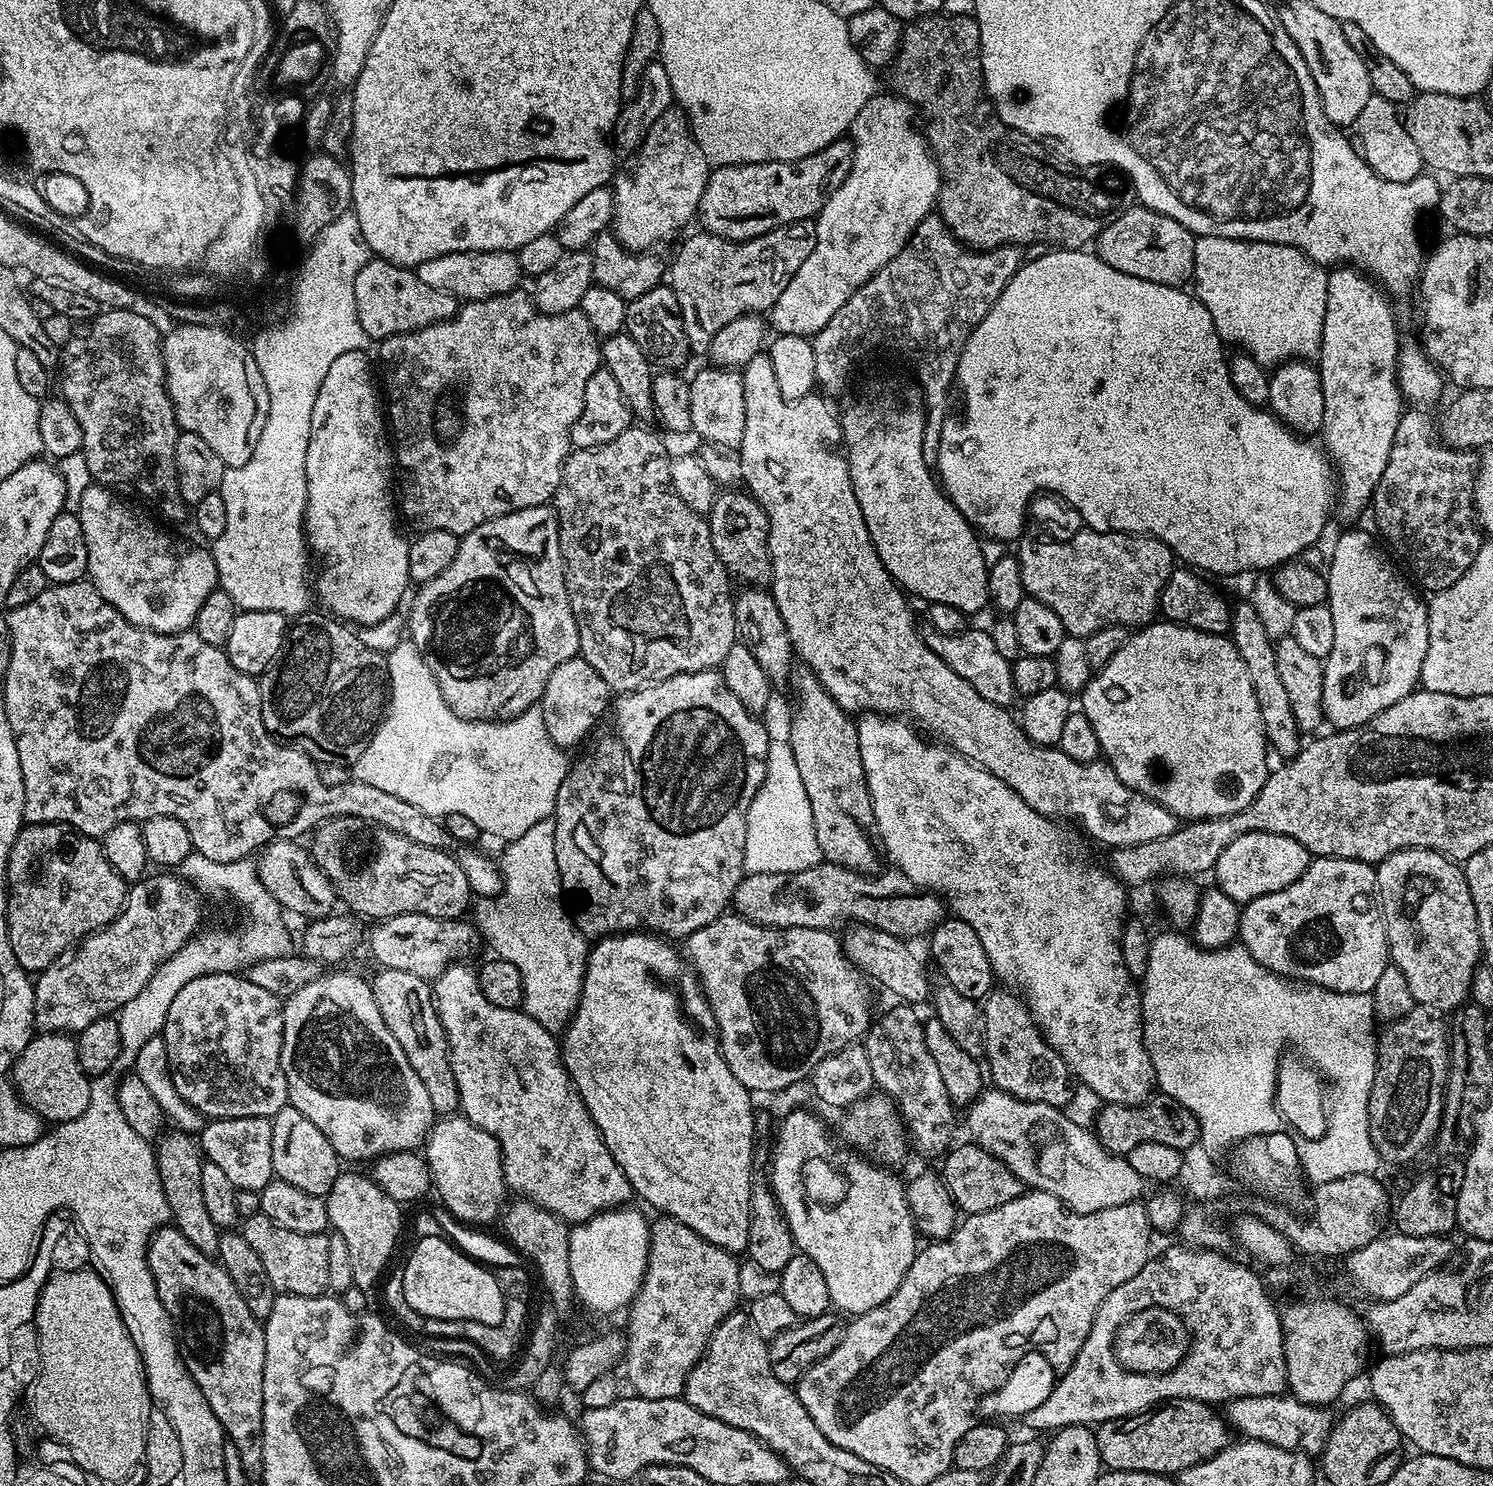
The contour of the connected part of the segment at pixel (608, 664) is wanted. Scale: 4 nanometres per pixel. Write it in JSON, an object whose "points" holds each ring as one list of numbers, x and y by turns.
{"points":[[633,426,627,428,622,434,618,434,618,438,614,438,614,442,606,442,597,448,578,448,568,453,568,461,564,464,564,473,560,479,560,485,556,487,556,494,554,497,554,507,556,510,556,521,560,527,560,549,562,550,562,558,564,559,564,581,566,582,566,590,570,598,570,610,576,619,578,626,578,638,580,639,579,655,583,656,586,662,590,662,590,666,594,666,594,670,598,670,598,674,608,683,609,689,613,693,623,694,625,692,637,692,640,688,645,688,651,684,657,684,663,680,674,678,683,672,706,672,709,670,716,670,723,665,726,654,730,654,730,646,737,643,738,640,738,625,734,618,734,606,732,601,734,599,734,588,731,588,730,577,728,571,724,568,724,563,718,558,718,554,714,550,714,542,710,538,710,530,708,529,708,521,703,515,694,510,690,510,690,506,686,506,686,502,682,502,682,498,678,498,678,494,672,489,670,482,670,466,672,460,668,456,668,448,651,432,648,428,639,428]]}

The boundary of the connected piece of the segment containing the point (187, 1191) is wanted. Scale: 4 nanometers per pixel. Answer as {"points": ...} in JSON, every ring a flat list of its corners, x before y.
{"points":[[179,1130,170,1132,161,1135,154,1148,162,1194,166,1194,168,1215,174,1227,190,1242,190,1246,198,1246,202,1254,215,1257,221,1229,217,1228,214,1218,210,1218,202,1198,202,1166,205,1161,197,1141,189,1133]]}

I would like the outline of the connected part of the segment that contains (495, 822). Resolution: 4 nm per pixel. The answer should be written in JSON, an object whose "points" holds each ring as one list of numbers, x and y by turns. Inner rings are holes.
{"points":[[402,642,398,646,394,646,394,650,387,653,386,659,390,681,388,707,383,720,376,728,376,733,372,735,370,746,366,746,362,758,356,760,355,779,370,782,370,786,378,786,378,790,386,790,386,794,398,794,398,798,406,798,412,805,418,806,426,814,437,818,443,818,446,814,463,814,464,817,472,819,474,826,478,826,481,833,488,835,489,832,492,836,501,836,504,842,522,838,526,830,537,827,543,819,551,817,555,813,558,786,562,786,562,782,568,777,570,760,569,757,564,757,567,756,565,749,553,744,550,734,546,734,546,722,542,718,539,707,530,707,512,720,467,720,454,714,454,710,450,710,450,706,446,706,446,698,442,698,442,690,438,690,438,682,434,678,434,674,430,674,430,666,426,666,422,654,411,642]]}

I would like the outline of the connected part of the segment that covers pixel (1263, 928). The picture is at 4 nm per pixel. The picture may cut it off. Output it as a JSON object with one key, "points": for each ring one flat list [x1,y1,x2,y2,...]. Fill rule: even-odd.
{"points":[[1341,856,1313,859,1298,882,1290,882,1290,886,1274,894,1262,894,1262,898,1254,898,1241,907,1238,940,1266,970,1288,981,1318,984,1338,993,1371,993,1382,970,1390,963,1384,919,1380,917,1375,867]]}

